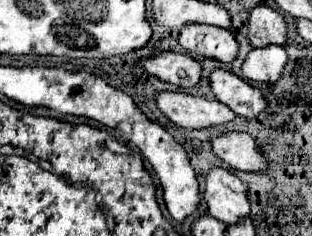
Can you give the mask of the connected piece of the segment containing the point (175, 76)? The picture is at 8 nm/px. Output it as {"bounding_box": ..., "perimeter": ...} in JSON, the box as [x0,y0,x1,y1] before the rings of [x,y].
{"bounding_box":[142,53,202,87],"perimeter":[[[158,53],[152,59],[142,61],[148,73],[158,77],[160,81],[180,85],[180,87],[194,87],[202,79],[200,63],[184,53]]]}

